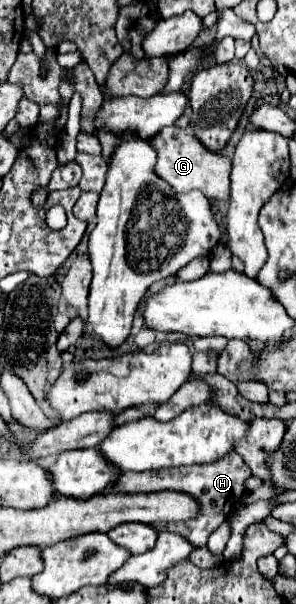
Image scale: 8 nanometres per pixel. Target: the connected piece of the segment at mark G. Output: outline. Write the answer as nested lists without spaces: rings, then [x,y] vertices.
[[[168,126],[160,132],[156,132],[148,142],[158,154],[154,172],[162,180],[166,180],[176,192],[200,190],[212,202],[228,200],[228,194],[230,194],[230,178],[228,176],[230,176],[230,168],[232,168],[232,162],[228,156],[212,154],[210,150],[204,150],[204,146],[200,146],[200,142],[196,142],[196,136],[192,132],[186,132],[178,126]]]

